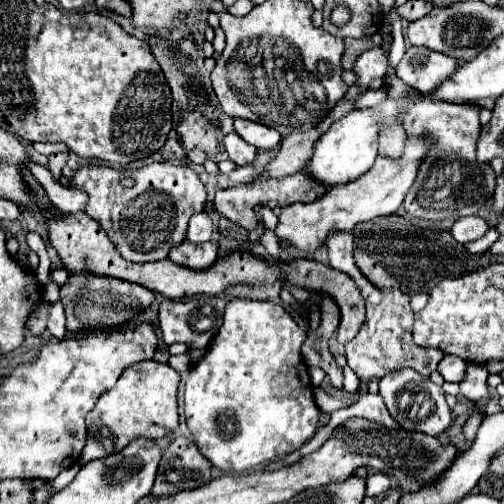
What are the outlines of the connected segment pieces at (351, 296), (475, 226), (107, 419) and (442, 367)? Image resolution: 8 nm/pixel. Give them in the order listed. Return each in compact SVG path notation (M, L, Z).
M294 258L290 262L286 262L286 282L292 286L300 286L304 290L312 290L312 292L324 292L326 296L330 296L334 302L338 302L340 308L340 326L336 332L336 338L340 344L348 344L360 330L362 322L364 322L364 298L360 294L360 290L356 288L354 280L330 266L324 266L320 262L312 262L308 258Z
M464 216L464 218L458 218L456 224L452 226L452 238L460 244L466 244L466 242L472 242L472 240L478 240L484 236L484 232L490 228L490 224L478 216Z
M156 360L128 366L116 382L116 386L104 392L98 398L94 410L86 416L88 438L78 464L84 466L92 460L118 454L136 438L158 440L164 438L168 432L174 432L174 428L178 426L178 382L180 374L172 370L168 364L158 364Z
M450 354L444 358L444 362L438 364L438 372L446 382L460 382L464 378L464 370L466 370L466 360Z

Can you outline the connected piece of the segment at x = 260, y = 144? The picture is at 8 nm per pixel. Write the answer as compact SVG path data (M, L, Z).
M236 118L234 120L234 130L238 132L238 136L242 136L248 144L256 146L258 150L276 148L282 140L282 136L274 128L268 128L264 124L256 124L256 122L250 122L250 120Z

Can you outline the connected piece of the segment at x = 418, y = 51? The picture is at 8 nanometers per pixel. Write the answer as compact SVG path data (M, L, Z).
M410 46L396 66L396 74L422 94L436 94L438 86L456 70L456 62L446 54L436 54L422 46Z

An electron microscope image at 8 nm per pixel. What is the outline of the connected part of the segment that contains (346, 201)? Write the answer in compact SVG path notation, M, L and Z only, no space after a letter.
M422 136L406 138L404 152L400 158L392 160L392 158L376 156L374 166L366 174L362 174L358 182L350 182L350 186L338 186L338 190L330 190L330 194L322 194L322 198L316 198L310 204L298 202L280 210L278 226L274 230L276 238L284 240L292 248L312 254L326 244L330 232L352 232L362 222L374 220L378 216L396 214L404 196L414 184L426 156L428 156L426 138Z

